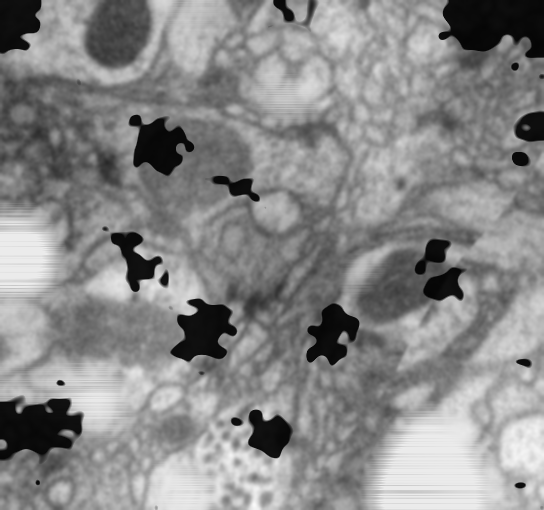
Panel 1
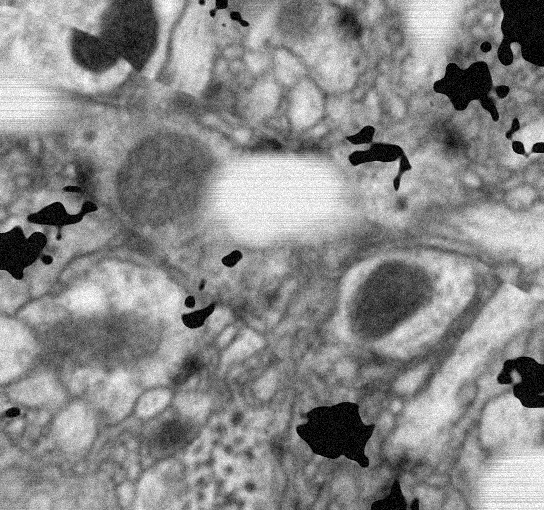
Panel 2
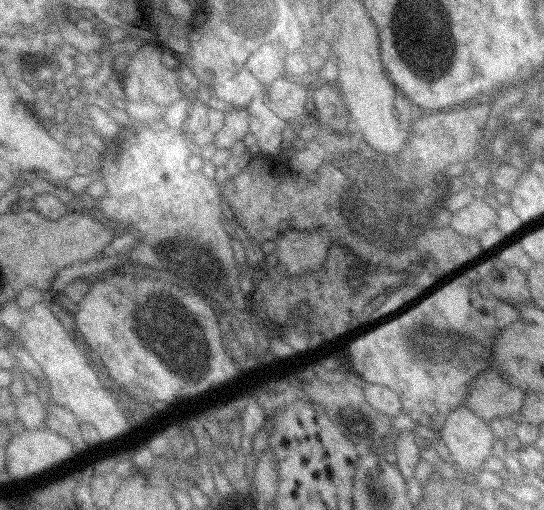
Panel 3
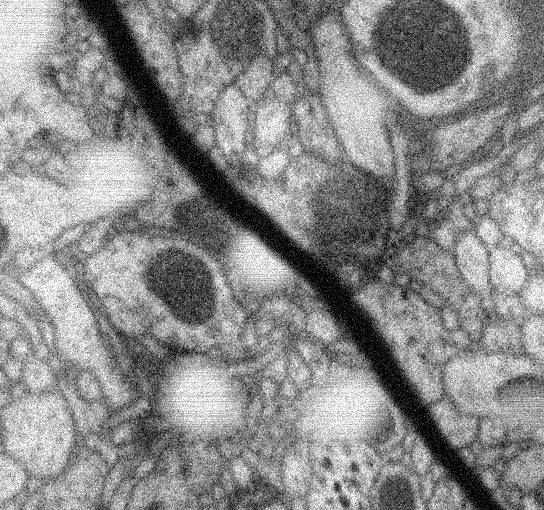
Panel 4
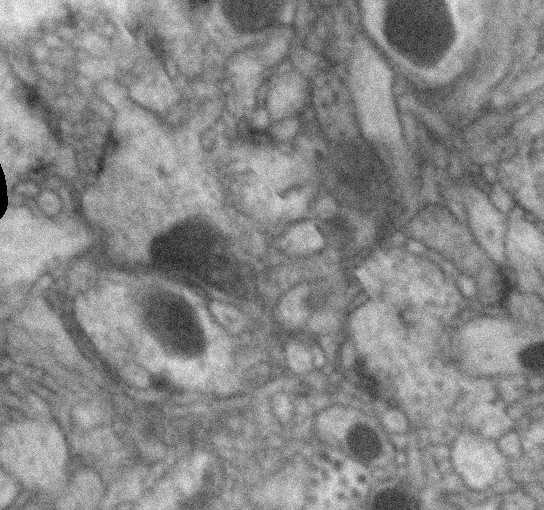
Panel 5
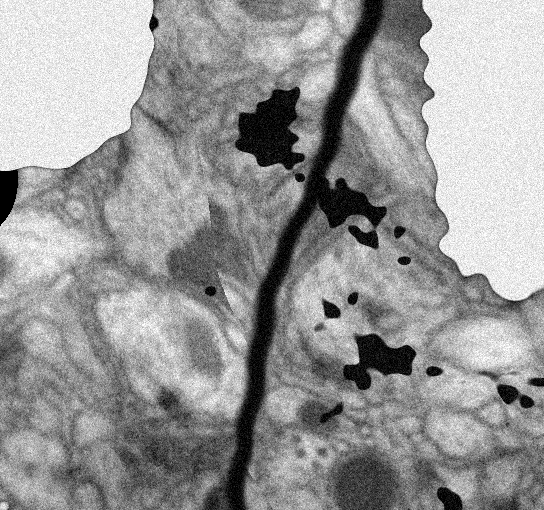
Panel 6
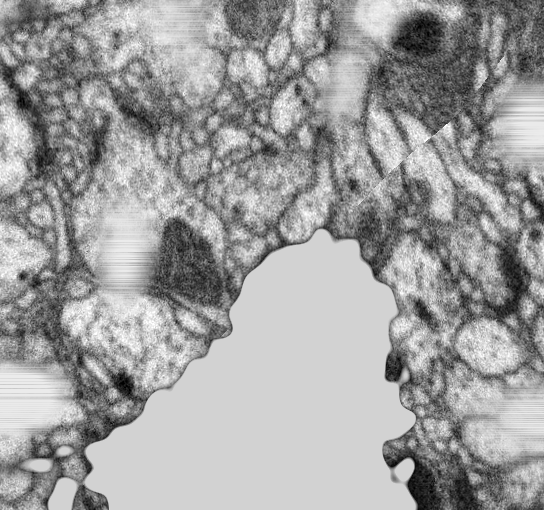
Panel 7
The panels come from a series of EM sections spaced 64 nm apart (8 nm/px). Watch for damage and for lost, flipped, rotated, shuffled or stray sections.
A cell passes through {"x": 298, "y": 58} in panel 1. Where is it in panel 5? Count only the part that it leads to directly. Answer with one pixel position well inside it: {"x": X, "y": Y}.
{"x": 279, "y": 47}

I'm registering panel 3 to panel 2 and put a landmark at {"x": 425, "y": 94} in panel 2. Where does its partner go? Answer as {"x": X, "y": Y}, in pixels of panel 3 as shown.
{"x": 144, "y": 103}

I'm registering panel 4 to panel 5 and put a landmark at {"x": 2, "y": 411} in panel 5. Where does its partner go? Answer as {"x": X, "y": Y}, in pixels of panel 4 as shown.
{"x": 10, "y": 388}

